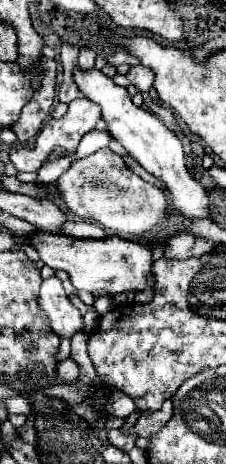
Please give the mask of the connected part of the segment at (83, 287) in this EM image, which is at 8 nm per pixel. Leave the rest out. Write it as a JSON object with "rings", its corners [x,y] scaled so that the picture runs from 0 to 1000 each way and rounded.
{"rings":[[[164,498],[128,506],[128,528],[173,545],[173,558],[208,575],[296,584],[341,627],[482,627],[491,636],[509,636],[562,623],[615,627],[642,614],[677,614],[668,537],[518,506],[465,515],[332,515]]]}

